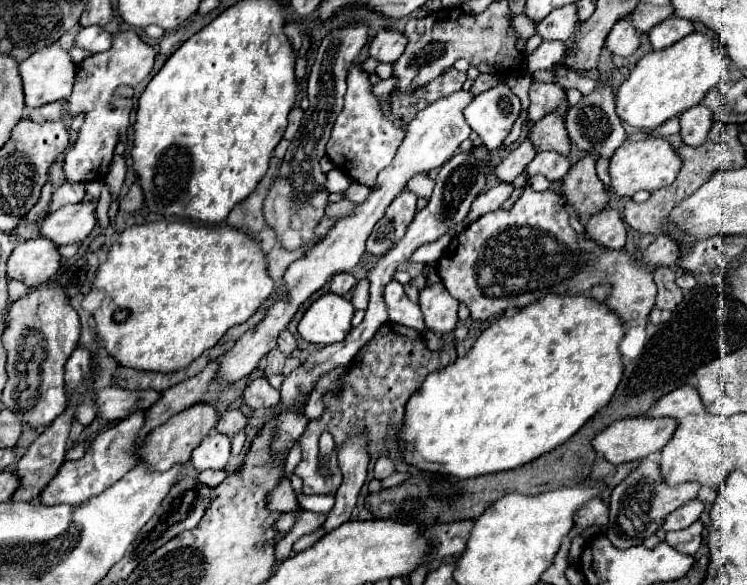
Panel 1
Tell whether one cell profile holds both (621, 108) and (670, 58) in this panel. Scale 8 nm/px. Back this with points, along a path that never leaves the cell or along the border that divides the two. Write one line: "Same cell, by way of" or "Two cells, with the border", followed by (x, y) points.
Same cell, by way of (644, 82)

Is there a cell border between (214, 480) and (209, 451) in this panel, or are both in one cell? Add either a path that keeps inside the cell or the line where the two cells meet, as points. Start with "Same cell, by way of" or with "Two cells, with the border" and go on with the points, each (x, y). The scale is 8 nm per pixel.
Two cells, with the border (198, 473), (209, 469), (217, 471), (224, 469)

